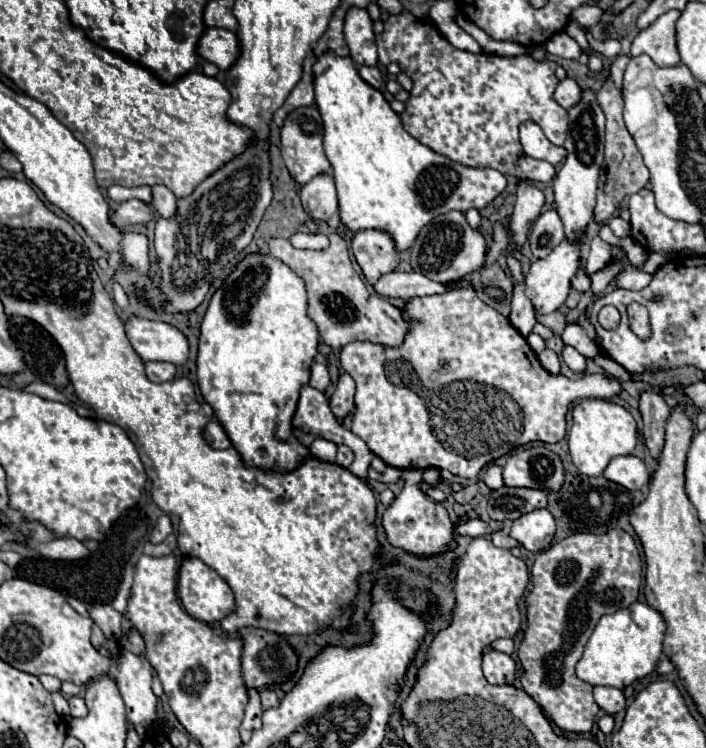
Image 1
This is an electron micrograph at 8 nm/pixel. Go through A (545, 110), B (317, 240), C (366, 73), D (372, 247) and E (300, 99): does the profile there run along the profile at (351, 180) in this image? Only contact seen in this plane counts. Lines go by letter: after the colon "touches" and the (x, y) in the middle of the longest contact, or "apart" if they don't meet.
A: touches (445, 155)
B: apart
C: touches (365, 81)
D: touches (382, 231)
E: touches (313, 80)

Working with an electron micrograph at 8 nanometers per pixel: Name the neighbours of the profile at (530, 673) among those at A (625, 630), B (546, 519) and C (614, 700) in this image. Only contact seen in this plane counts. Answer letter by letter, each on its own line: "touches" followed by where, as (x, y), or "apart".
A: touches (588, 640)
B: touches (546, 548)
C: touches (594, 699)

